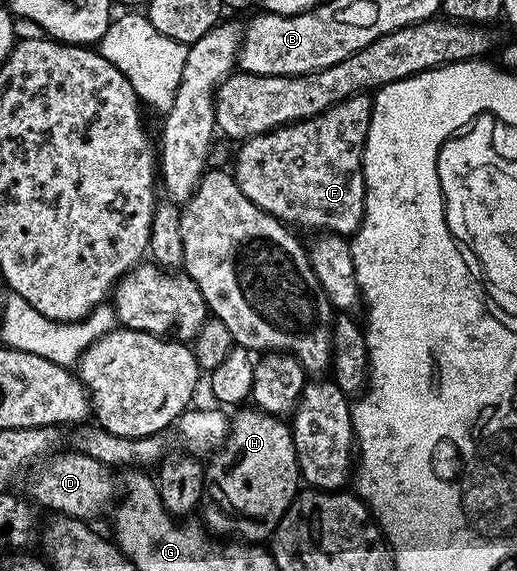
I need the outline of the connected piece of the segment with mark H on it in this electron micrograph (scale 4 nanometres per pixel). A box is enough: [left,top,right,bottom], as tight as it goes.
[203,410,303,545]

